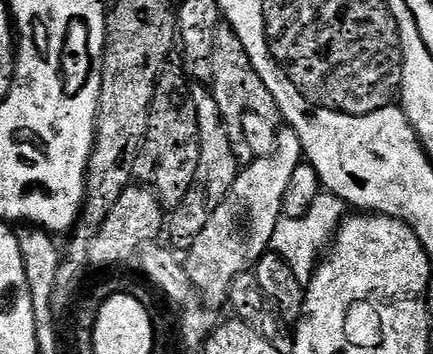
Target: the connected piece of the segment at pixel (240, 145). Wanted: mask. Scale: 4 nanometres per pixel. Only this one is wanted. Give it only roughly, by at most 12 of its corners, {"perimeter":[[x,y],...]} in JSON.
{"perimeter":[[238,33],[214,37],[210,90],[237,164],[255,156],[241,119],[272,94]]}

